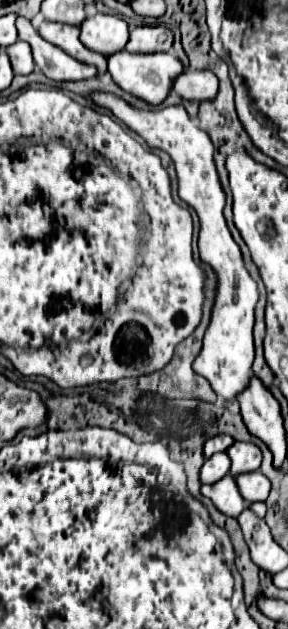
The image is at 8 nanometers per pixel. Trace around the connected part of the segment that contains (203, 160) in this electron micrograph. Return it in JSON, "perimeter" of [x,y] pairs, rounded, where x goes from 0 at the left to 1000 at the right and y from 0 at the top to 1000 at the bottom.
{"perimeter":[[[326,146],[319,162],[375,172],[410,191],[424,191],[451,207],[465,207],[521,235],[549,235],[590,245],[611,280],[618,280],[618,312],[653,328],[667,328],[694,347],[694,378],[688,397],[694,413],[722,420],[750,436],[750,477],[736,486],[729,515],[708,531],[708,553],[674,572],[667,585],[681,595],[708,598],[743,623],[778,636],[813,636],[826,623],[854,614],[875,598],[875,572],[882,572],[882,541],[875,541],[875,518],[882,518],[882,483],[896,480],[896,458],[868,436],[847,426],[840,401],[813,385],[785,350],[778,350],[778,324],[785,308],[771,302],[736,245],[743,232],[729,219],[660,191],[632,169],[583,169],[563,175],[472,175],[431,159],[396,149]]]}

